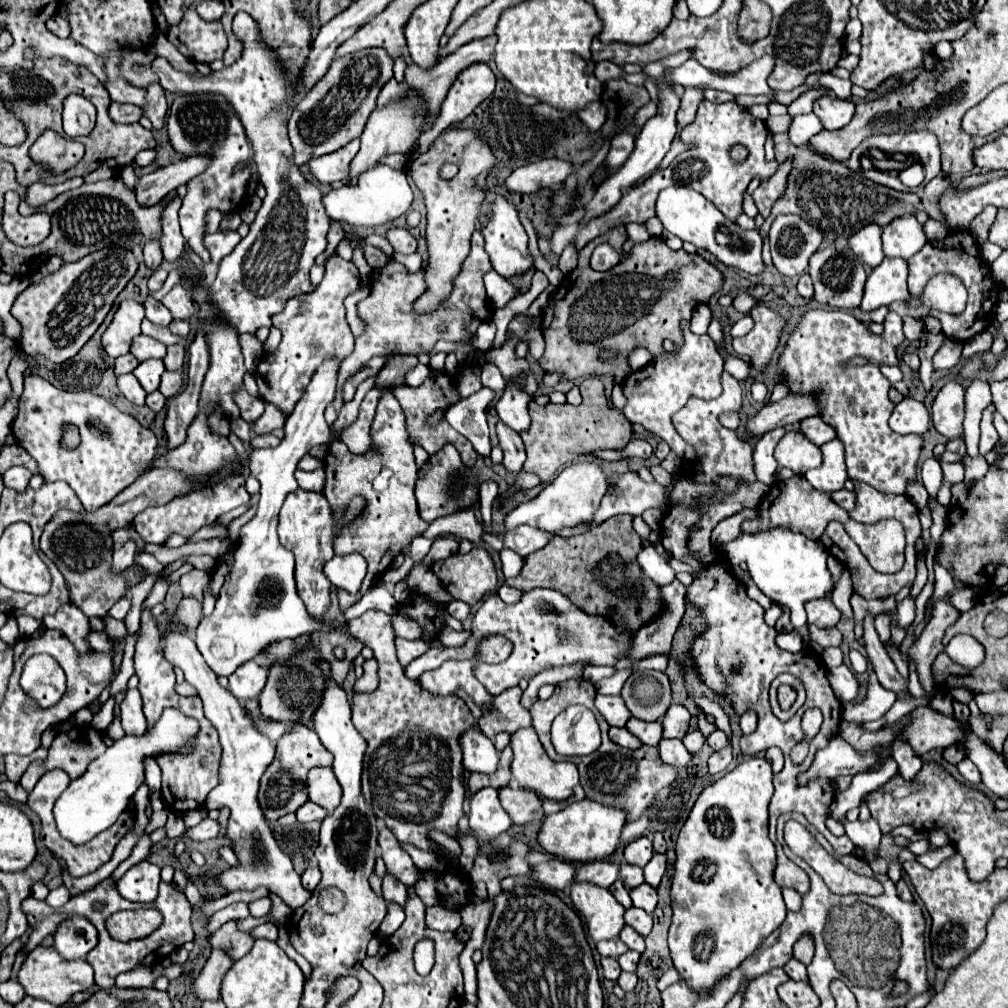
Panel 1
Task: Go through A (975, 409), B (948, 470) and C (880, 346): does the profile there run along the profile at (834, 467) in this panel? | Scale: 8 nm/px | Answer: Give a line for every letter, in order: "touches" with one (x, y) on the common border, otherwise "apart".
A: apart
B: apart
C: touches (844, 455)

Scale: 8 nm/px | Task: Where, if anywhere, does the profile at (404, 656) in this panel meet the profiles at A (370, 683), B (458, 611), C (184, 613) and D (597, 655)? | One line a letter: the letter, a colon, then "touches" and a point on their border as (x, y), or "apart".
A: apart
B: apart
C: apart
D: touches (417, 657)

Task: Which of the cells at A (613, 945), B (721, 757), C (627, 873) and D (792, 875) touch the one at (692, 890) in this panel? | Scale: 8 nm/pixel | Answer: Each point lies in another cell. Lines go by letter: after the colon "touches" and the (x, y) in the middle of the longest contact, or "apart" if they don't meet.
A: apart
B: touches (720, 775)
C: apart
D: touches (774, 877)

